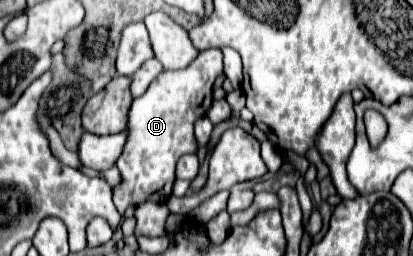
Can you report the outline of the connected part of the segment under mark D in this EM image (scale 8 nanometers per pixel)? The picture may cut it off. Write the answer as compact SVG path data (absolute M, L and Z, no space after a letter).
M219 48L205 50L197 56L193 64L189 64L185 70L175 72L161 72L151 88L133 100L131 104L131 124L129 124L129 140L123 156L117 160L117 168L121 170L123 182L113 188L113 202L117 210L123 214L129 204L141 204L141 202L167 202L173 190L175 182L175 164L183 154L195 154L199 150L197 138L195 138L195 122L207 114L207 110L213 104L213 82L215 76L223 72L223 52Z

